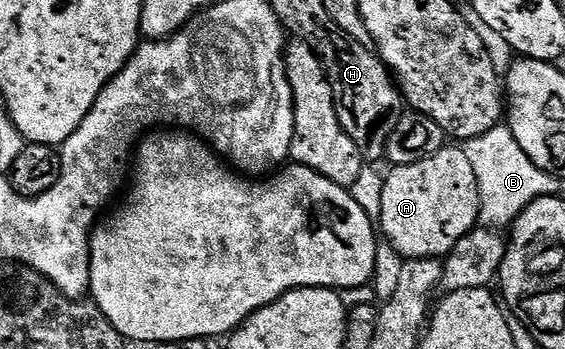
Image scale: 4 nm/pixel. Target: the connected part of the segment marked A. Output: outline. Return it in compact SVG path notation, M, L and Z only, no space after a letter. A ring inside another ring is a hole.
M445 146L438 154L426 158L422 162L398 164L391 171L392 173L388 172L384 176L382 186L382 208L378 228L383 239L404 260L417 260L418 258L435 260L447 257L448 253L454 250L456 243L467 232L477 227L479 218L479 186L475 180L474 169L470 166L463 147Z

